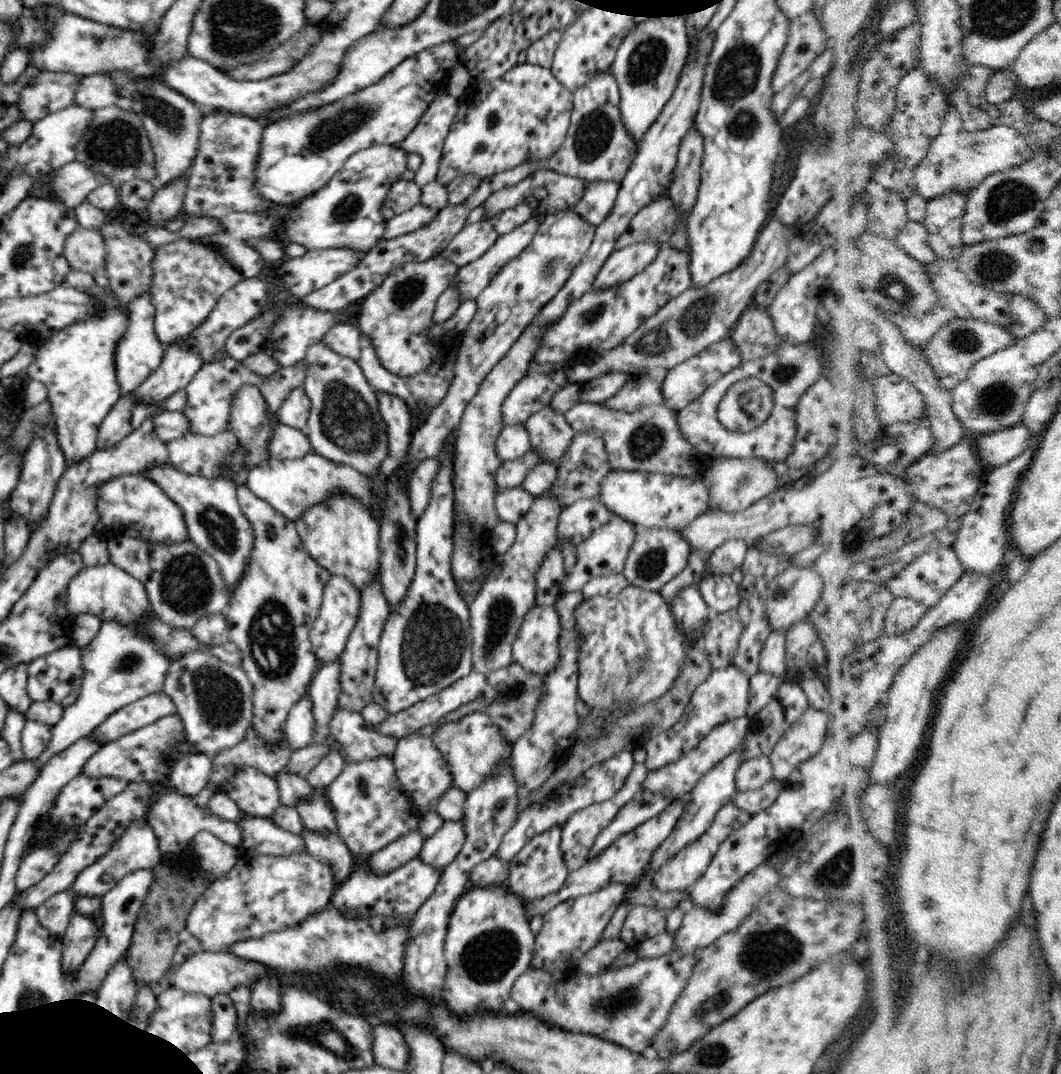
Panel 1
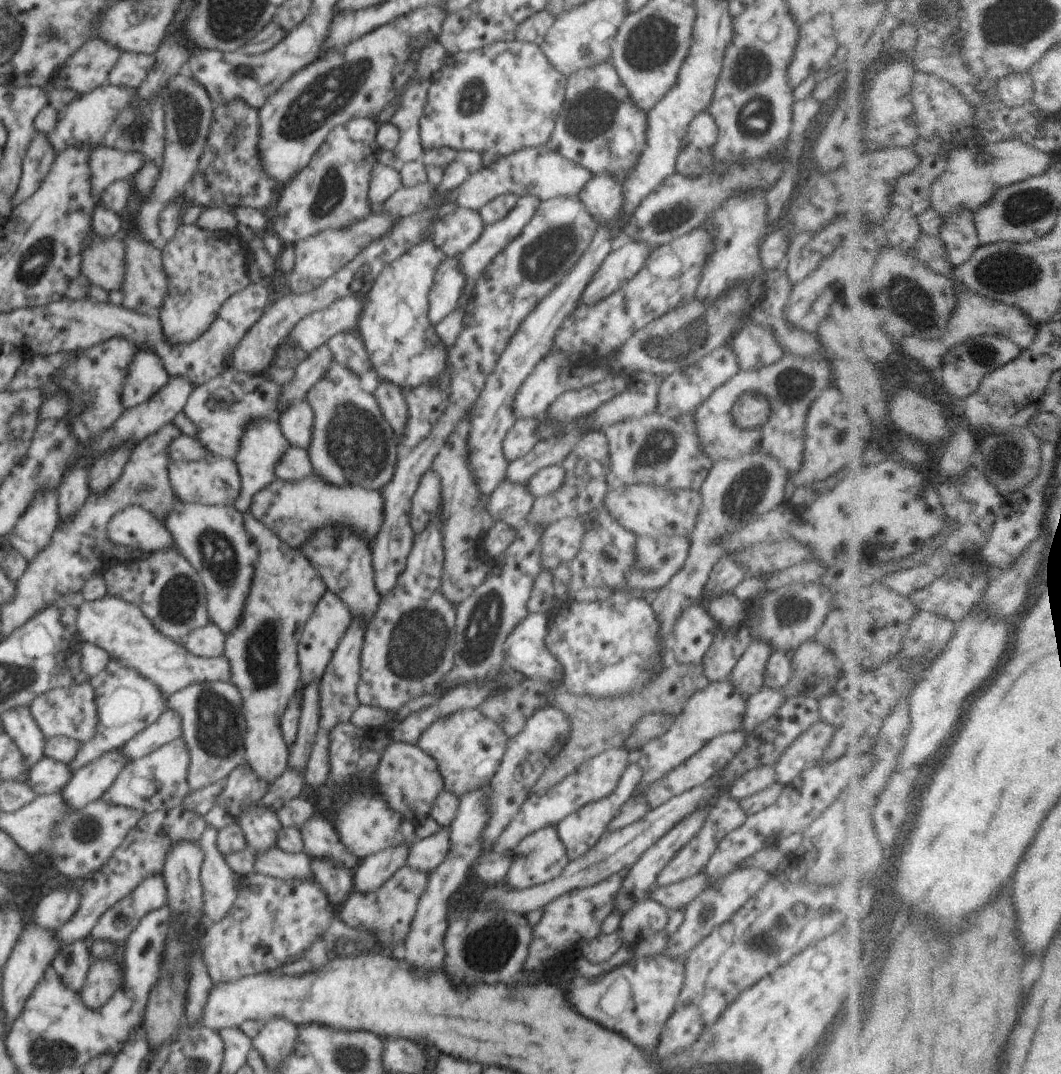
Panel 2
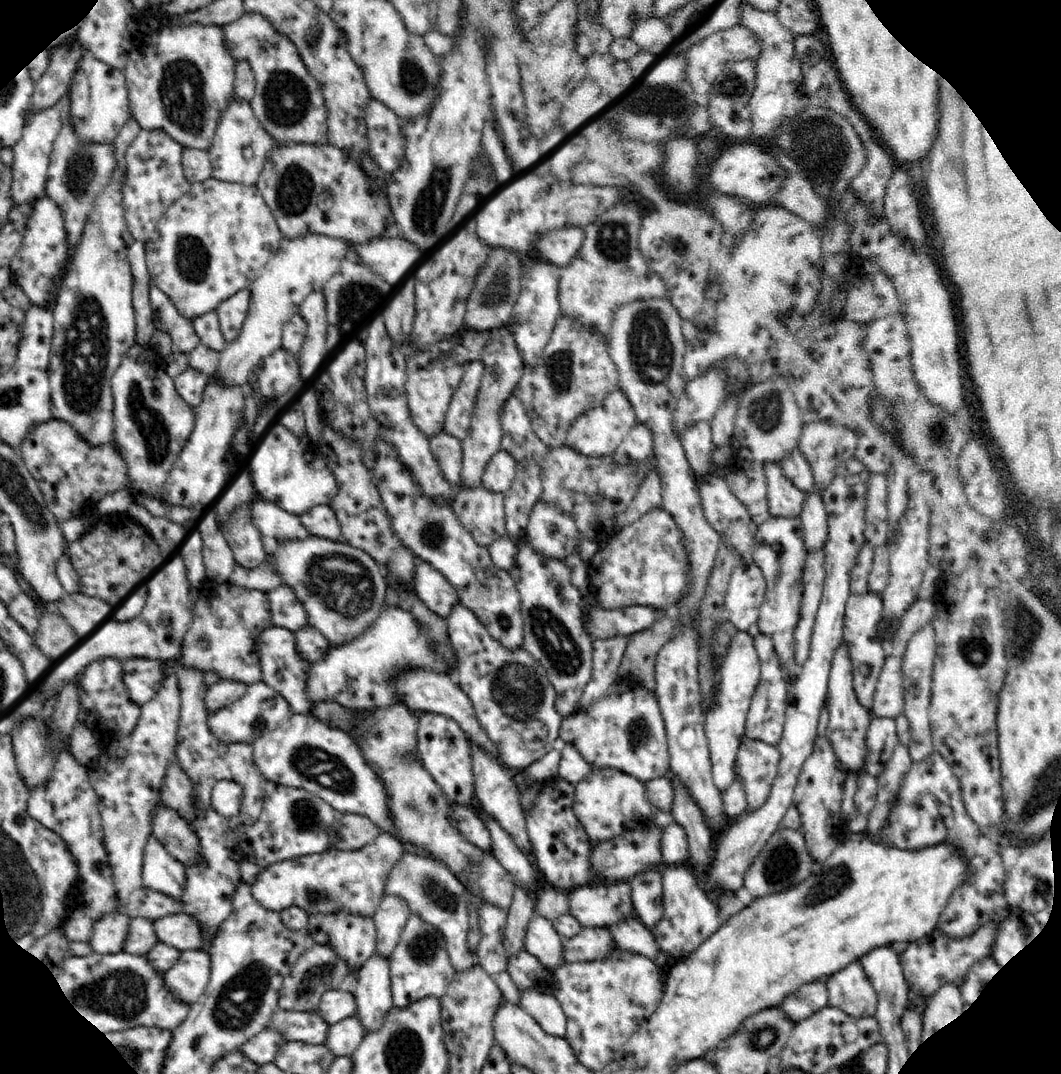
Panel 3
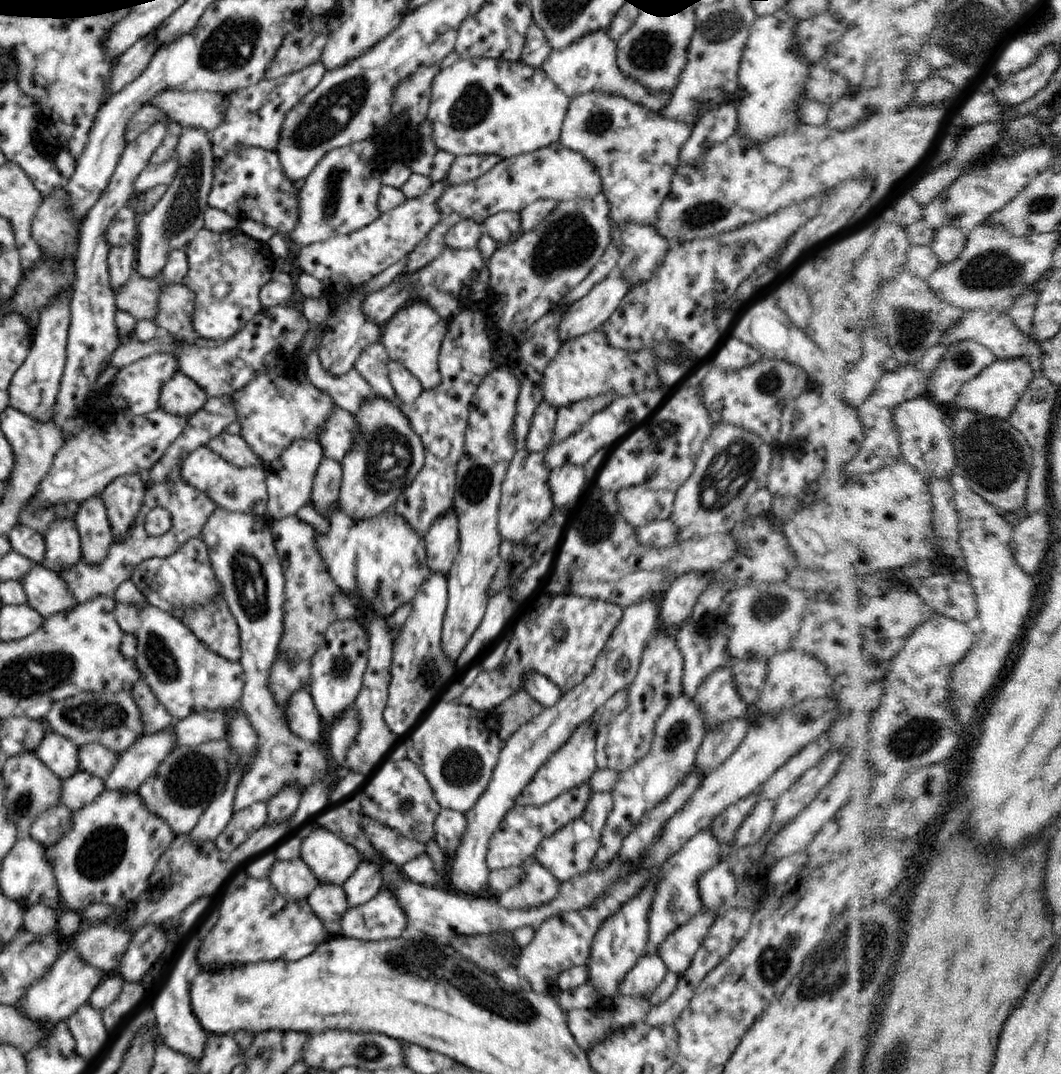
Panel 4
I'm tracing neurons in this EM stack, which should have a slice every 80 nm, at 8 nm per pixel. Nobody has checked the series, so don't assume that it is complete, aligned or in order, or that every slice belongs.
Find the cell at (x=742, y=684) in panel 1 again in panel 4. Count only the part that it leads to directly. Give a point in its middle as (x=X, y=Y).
(x=678, y=734)

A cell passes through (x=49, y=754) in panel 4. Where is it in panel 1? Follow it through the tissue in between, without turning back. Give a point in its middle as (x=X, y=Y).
(x=12, y=685)

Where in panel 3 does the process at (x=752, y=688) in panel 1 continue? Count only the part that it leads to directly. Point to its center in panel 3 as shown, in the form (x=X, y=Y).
(x=814, y=519)

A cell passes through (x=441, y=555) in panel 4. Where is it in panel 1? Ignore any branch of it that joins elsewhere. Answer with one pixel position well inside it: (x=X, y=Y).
(x=419, y=487)

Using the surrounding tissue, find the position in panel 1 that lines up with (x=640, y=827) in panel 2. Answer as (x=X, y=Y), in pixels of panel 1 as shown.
(x=641, y=832)

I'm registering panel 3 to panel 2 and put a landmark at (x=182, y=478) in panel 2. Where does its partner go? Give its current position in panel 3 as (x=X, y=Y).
(x=229, y=725)

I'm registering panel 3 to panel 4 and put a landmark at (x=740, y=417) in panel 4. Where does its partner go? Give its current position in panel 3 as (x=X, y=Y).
(x=615, y=291)

